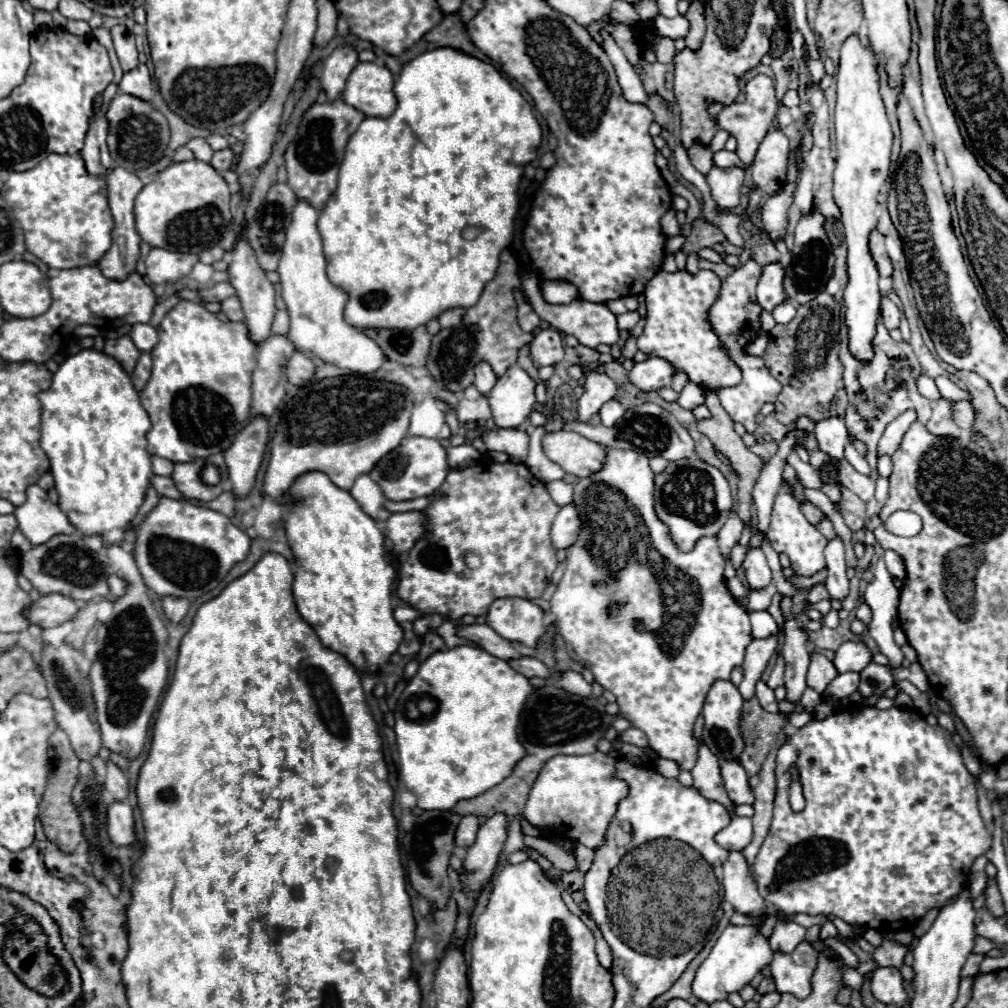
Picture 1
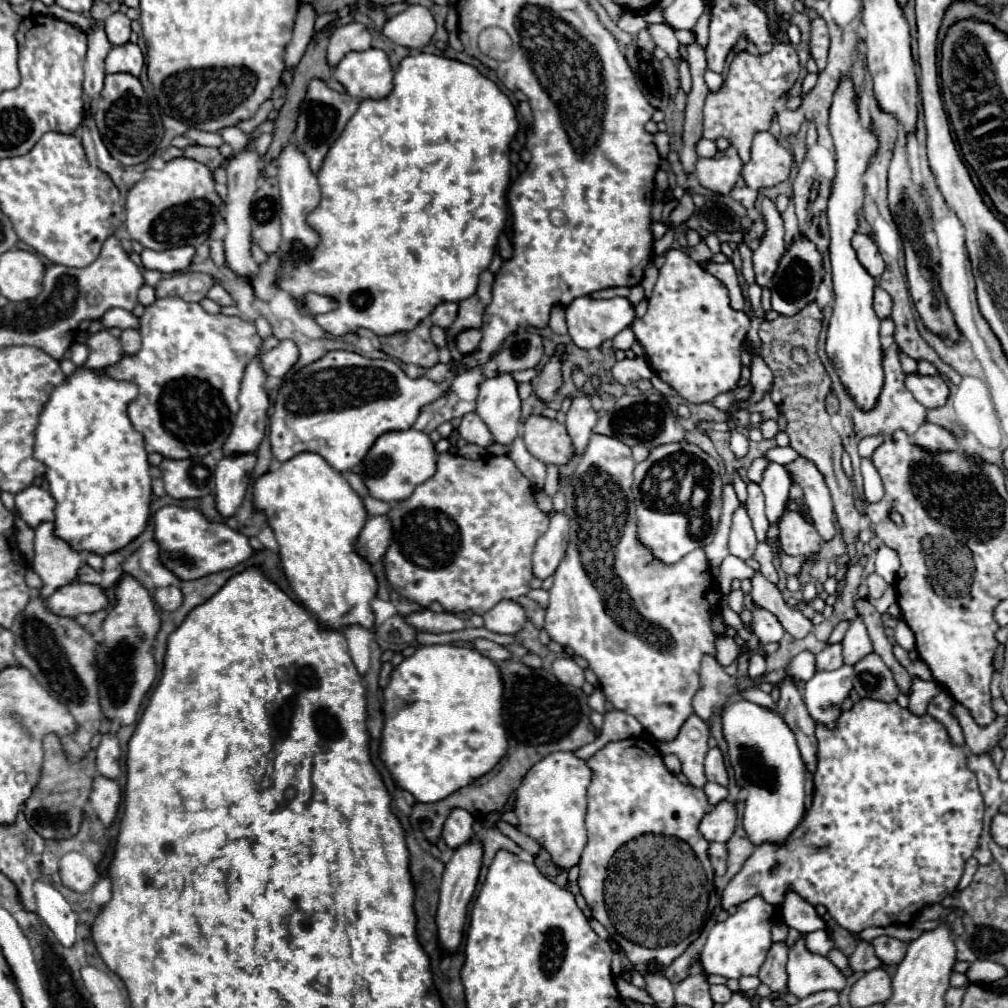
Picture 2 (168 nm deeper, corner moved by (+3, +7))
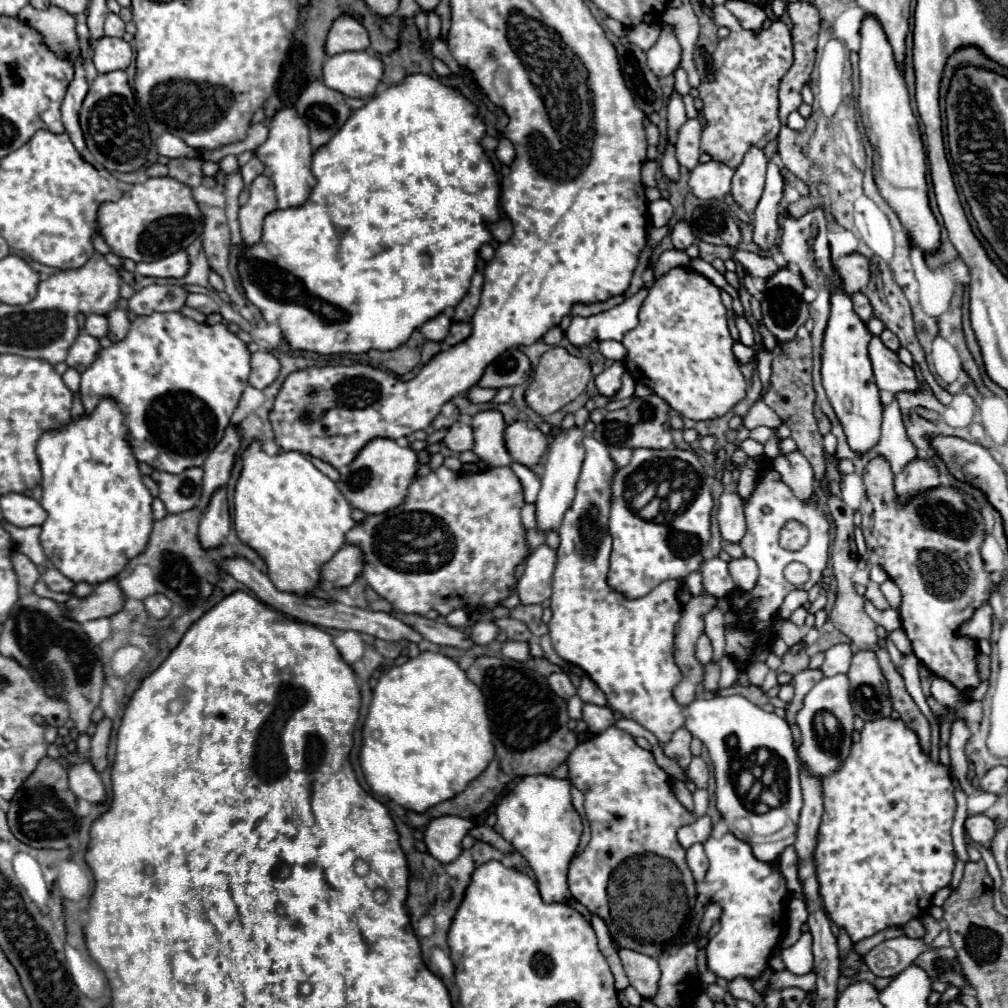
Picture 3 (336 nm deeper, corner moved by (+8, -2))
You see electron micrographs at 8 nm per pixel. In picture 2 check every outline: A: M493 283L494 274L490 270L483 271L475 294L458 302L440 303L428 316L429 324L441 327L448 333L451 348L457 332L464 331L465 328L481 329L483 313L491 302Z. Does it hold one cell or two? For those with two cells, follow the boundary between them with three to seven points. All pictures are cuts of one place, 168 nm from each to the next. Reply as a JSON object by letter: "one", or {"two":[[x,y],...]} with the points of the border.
{"A":{"two":[[458,302],[456,316],[447,331]]}}

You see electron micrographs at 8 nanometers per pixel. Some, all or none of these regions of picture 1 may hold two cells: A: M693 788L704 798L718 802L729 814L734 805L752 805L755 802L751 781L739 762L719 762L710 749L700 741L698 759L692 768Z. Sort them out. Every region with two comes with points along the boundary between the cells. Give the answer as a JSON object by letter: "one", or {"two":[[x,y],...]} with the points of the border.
{"A":{"two":[[721,763],[719,772],[723,788],[734,804]]}}

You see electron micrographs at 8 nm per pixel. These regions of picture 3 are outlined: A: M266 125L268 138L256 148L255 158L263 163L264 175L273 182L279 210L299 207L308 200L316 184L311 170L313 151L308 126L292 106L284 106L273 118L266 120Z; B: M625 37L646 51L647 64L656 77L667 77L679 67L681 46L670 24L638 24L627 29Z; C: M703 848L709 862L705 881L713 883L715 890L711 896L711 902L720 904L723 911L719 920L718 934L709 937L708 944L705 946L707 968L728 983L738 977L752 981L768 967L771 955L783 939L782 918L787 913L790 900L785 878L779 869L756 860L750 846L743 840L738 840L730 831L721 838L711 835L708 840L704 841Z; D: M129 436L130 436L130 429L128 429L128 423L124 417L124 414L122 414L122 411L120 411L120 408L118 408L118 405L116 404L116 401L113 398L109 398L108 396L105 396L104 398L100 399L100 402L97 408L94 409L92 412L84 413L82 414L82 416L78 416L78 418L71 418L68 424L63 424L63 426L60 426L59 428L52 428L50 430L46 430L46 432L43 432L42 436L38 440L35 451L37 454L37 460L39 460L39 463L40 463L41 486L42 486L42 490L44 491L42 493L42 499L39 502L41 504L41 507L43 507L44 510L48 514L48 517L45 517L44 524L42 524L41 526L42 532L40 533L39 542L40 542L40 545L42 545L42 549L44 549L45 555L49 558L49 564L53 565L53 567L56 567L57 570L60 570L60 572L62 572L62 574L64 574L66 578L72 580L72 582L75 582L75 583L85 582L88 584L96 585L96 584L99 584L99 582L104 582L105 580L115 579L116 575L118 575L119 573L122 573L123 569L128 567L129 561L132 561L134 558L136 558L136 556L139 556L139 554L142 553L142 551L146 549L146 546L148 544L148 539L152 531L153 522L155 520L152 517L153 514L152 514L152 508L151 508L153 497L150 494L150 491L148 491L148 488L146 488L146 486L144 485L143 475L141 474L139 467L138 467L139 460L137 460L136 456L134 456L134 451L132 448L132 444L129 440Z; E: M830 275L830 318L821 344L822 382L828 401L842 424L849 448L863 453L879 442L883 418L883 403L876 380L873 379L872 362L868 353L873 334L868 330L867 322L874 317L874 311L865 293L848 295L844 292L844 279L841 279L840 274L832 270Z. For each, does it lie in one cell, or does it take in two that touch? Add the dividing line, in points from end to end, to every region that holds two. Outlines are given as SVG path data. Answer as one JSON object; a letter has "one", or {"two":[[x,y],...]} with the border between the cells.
{"A":"one","B":{"two":[[659,25],[660,29],[657,40],[646,51]]},"C":"one","D":"one","E":{"two":[[851,295],[853,310],[866,323]]}}

